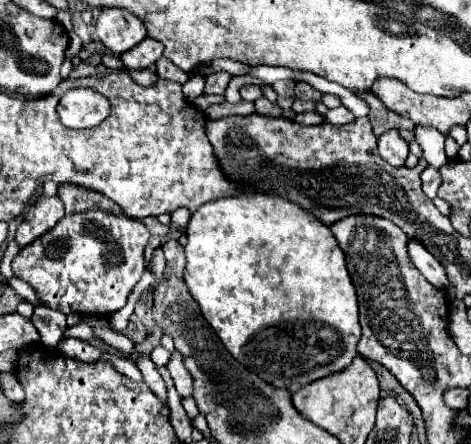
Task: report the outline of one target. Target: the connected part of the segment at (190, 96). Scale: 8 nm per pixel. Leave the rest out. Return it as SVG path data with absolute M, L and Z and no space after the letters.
M196 73L196 75L192 75L192 77L182 85L182 93L184 93L184 97L192 103L198 95L202 95L204 85L206 85L206 77Z

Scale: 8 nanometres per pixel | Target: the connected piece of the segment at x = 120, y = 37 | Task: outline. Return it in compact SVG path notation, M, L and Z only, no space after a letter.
M102 9L96 21L96 33L106 49L124 53L146 37L144 23L124 9Z

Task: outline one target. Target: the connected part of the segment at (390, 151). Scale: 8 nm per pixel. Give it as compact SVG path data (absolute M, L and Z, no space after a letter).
M392 129L378 137L378 153L392 167L404 167L410 151L408 151L408 143L398 135L396 129Z

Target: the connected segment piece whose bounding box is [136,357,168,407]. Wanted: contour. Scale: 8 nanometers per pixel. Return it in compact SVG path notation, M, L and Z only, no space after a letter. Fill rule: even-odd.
M140 357L138 361L138 369L142 371L142 377L144 377L144 383L152 389L152 393L160 399L160 403L164 405L164 407L168 407L168 395L166 395L166 385L164 385L164 381L162 381L162 377L160 377L160 373L158 373L158 369L156 369L156 365L148 359L148 357Z

